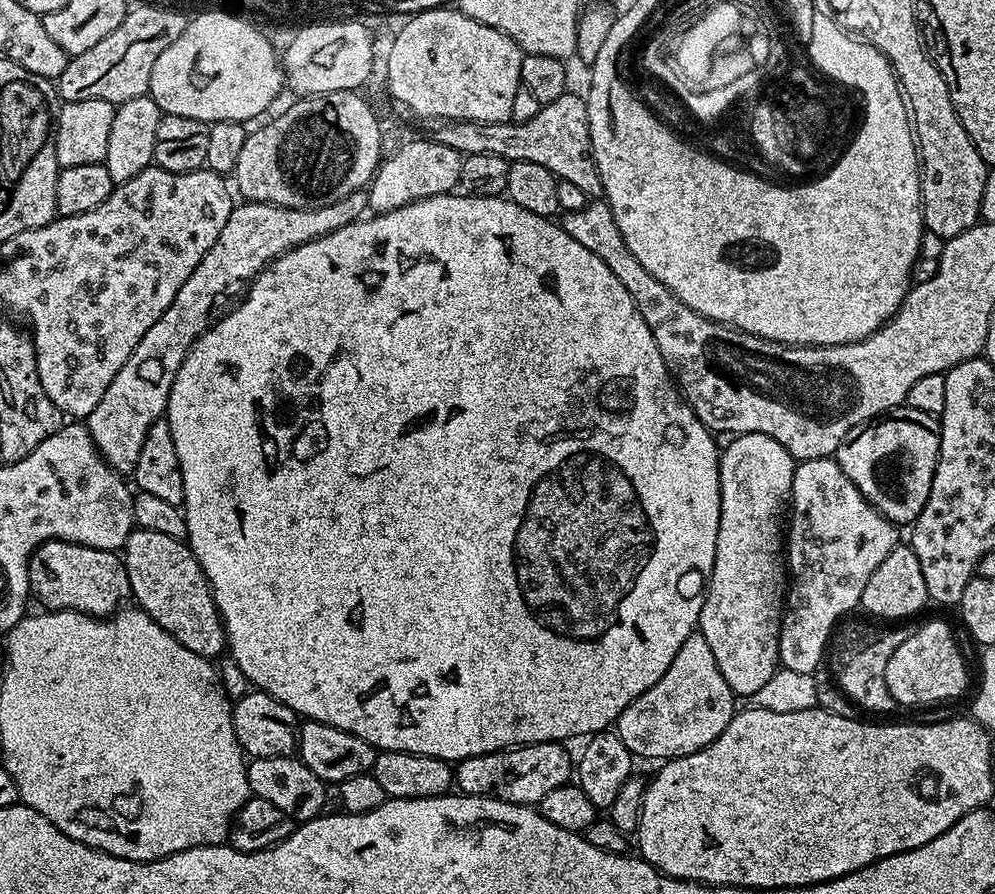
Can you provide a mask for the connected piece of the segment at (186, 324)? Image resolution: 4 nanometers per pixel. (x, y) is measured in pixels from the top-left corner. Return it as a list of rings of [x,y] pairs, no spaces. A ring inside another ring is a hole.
[[[361,190],[342,198],[333,204],[327,204],[321,208],[283,208],[277,204],[263,204],[262,202],[240,202],[235,205],[226,218],[226,226],[222,226],[214,246],[206,250],[202,262],[182,282],[182,290],[174,294],[174,302],[166,306],[162,313],[162,318],[142,334],[142,342],[134,346],[134,354],[126,358],[126,366],[114,374],[114,382],[102,394],[102,402],[94,406],[94,410],[86,417],[86,427],[90,438],[96,444],[96,449],[104,457],[104,461],[121,474],[135,473],[138,454],[142,454],[142,442],[146,442],[146,434],[150,426],[154,426],[156,420],[161,419],[168,411],[168,399],[170,398],[170,386],[174,386],[174,378],[186,358],[186,354],[192,349],[192,343],[204,333],[207,328],[212,327],[213,323],[220,319],[222,309],[216,305],[216,296],[224,296],[227,292],[232,292],[235,288],[243,289],[249,282],[255,280],[256,276],[262,269],[273,260],[278,259],[282,254],[286,254],[292,248],[297,248],[303,244],[308,244],[311,240],[322,238],[334,230],[342,230],[342,226],[354,223],[355,220],[361,219],[369,211],[368,193]]]

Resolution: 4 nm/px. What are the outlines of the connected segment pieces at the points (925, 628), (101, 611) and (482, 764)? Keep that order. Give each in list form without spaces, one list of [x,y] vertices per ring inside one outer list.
[[[932,620],[924,624],[916,633],[905,635],[903,642],[890,654],[890,662],[886,662],[886,686],[890,686],[890,694],[897,705],[900,704],[940,704],[943,700],[952,700],[964,692],[968,684],[968,668],[964,665],[964,656],[956,645],[956,636],[948,624],[940,620]]]
[[[47,540],[36,547],[28,557],[28,583],[31,595],[35,599],[37,596],[45,609],[81,612],[101,618],[117,611],[129,599],[132,590],[123,559],[116,552],[71,544],[65,540]]]
[[[563,743],[550,744],[522,744],[511,748],[502,748],[498,752],[487,752],[474,758],[459,761],[454,768],[454,784],[465,796],[485,796],[511,804],[539,805],[550,790],[558,790],[558,786],[569,783],[574,776],[574,760],[568,757],[568,752]]]

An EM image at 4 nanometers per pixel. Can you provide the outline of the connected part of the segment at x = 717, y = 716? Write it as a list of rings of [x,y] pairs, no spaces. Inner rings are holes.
[[[694,634],[686,638],[678,654],[674,654],[670,670],[666,670],[666,674],[662,674],[662,678],[658,678],[658,682],[654,682],[650,690],[634,698],[634,702],[630,702],[626,710],[622,710],[622,714],[616,719],[614,731],[622,738],[622,742],[626,742],[626,750],[630,750],[633,757],[645,756],[648,760],[656,760],[655,762],[677,760],[679,756],[694,754],[710,742],[714,742],[736,715],[738,711],[736,703],[738,703],[737,697],[726,682],[726,678],[722,678],[722,670],[718,670],[718,662],[706,643],[706,638]]]

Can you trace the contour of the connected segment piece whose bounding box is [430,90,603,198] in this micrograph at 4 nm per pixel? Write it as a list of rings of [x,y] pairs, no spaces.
[[[569,90],[562,98],[554,98],[554,102],[540,105],[538,114],[528,122],[474,122],[473,120],[441,120],[430,132],[431,139],[437,140],[442,146],[450,146],[450,150],[458,150],[461,157],[470,155],[497,155],[506,161],[538,162],[538,166],[546,166],[556,175],[557,180],[574,182],[582,192],[590,198],[603,195],[601,176],[597,172],[596,163],[592,158],[592,143],[589,136],[588,105],[583,95],[575,96]]]

